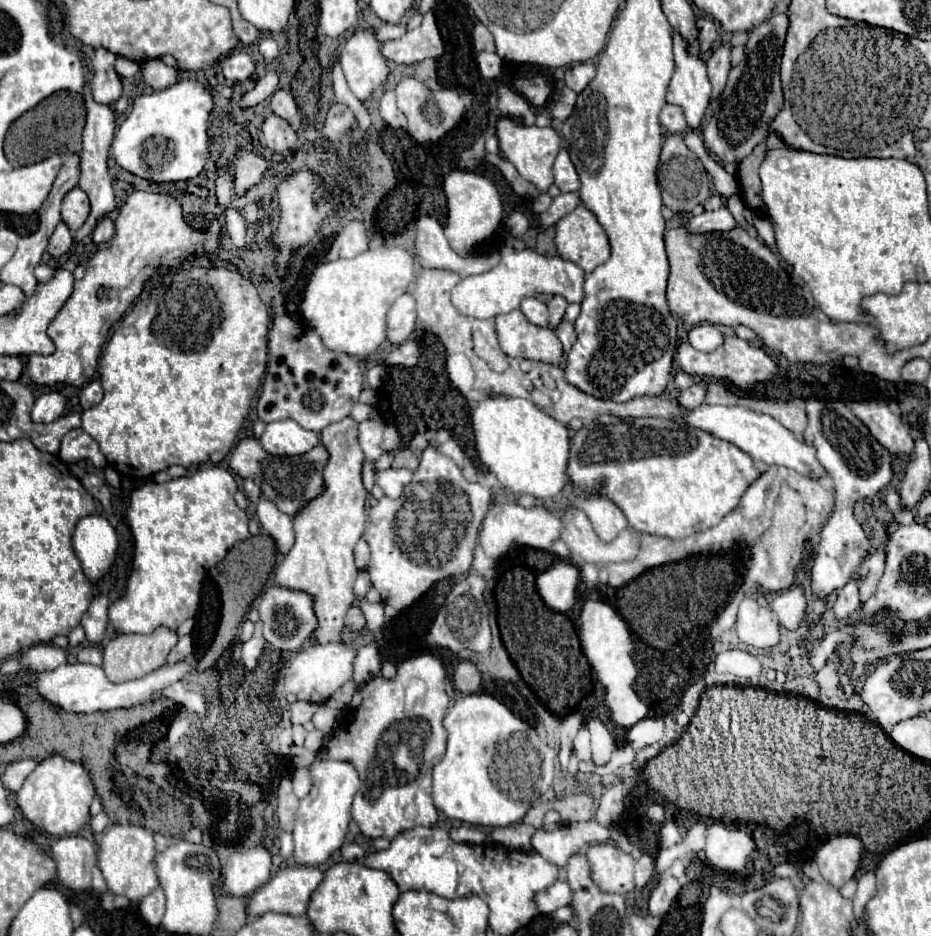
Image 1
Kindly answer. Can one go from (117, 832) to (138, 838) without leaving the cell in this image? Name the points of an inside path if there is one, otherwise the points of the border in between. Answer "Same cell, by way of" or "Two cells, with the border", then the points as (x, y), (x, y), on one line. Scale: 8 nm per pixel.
Same cell, by way of (130, 830)

